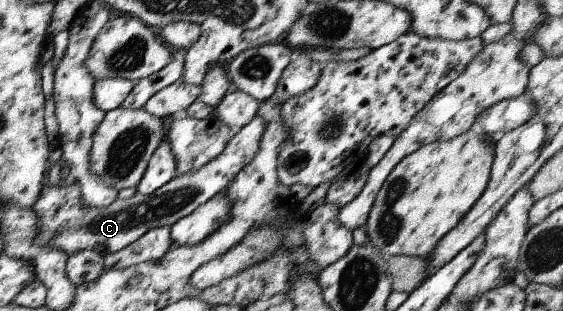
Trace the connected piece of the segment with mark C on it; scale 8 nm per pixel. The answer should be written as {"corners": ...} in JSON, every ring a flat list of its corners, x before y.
{"corners":[[255,117,238,133,234,133,229,144,216,159,209,161,195,173,185,173,171,179,152,195,136,192,131,198,115,199,109,206,86,208,80,203,82,196,77,185,62,183,53,186,46,181,41,189,40,199,33,206,39,218,39,240,43,245,63,251,68,256,85,249,97,251,105,256,129,246,148,230,170,227,180,218,205,204,218,192,228,188,238,172,255,158,265,129,266,122,261,117]]}

